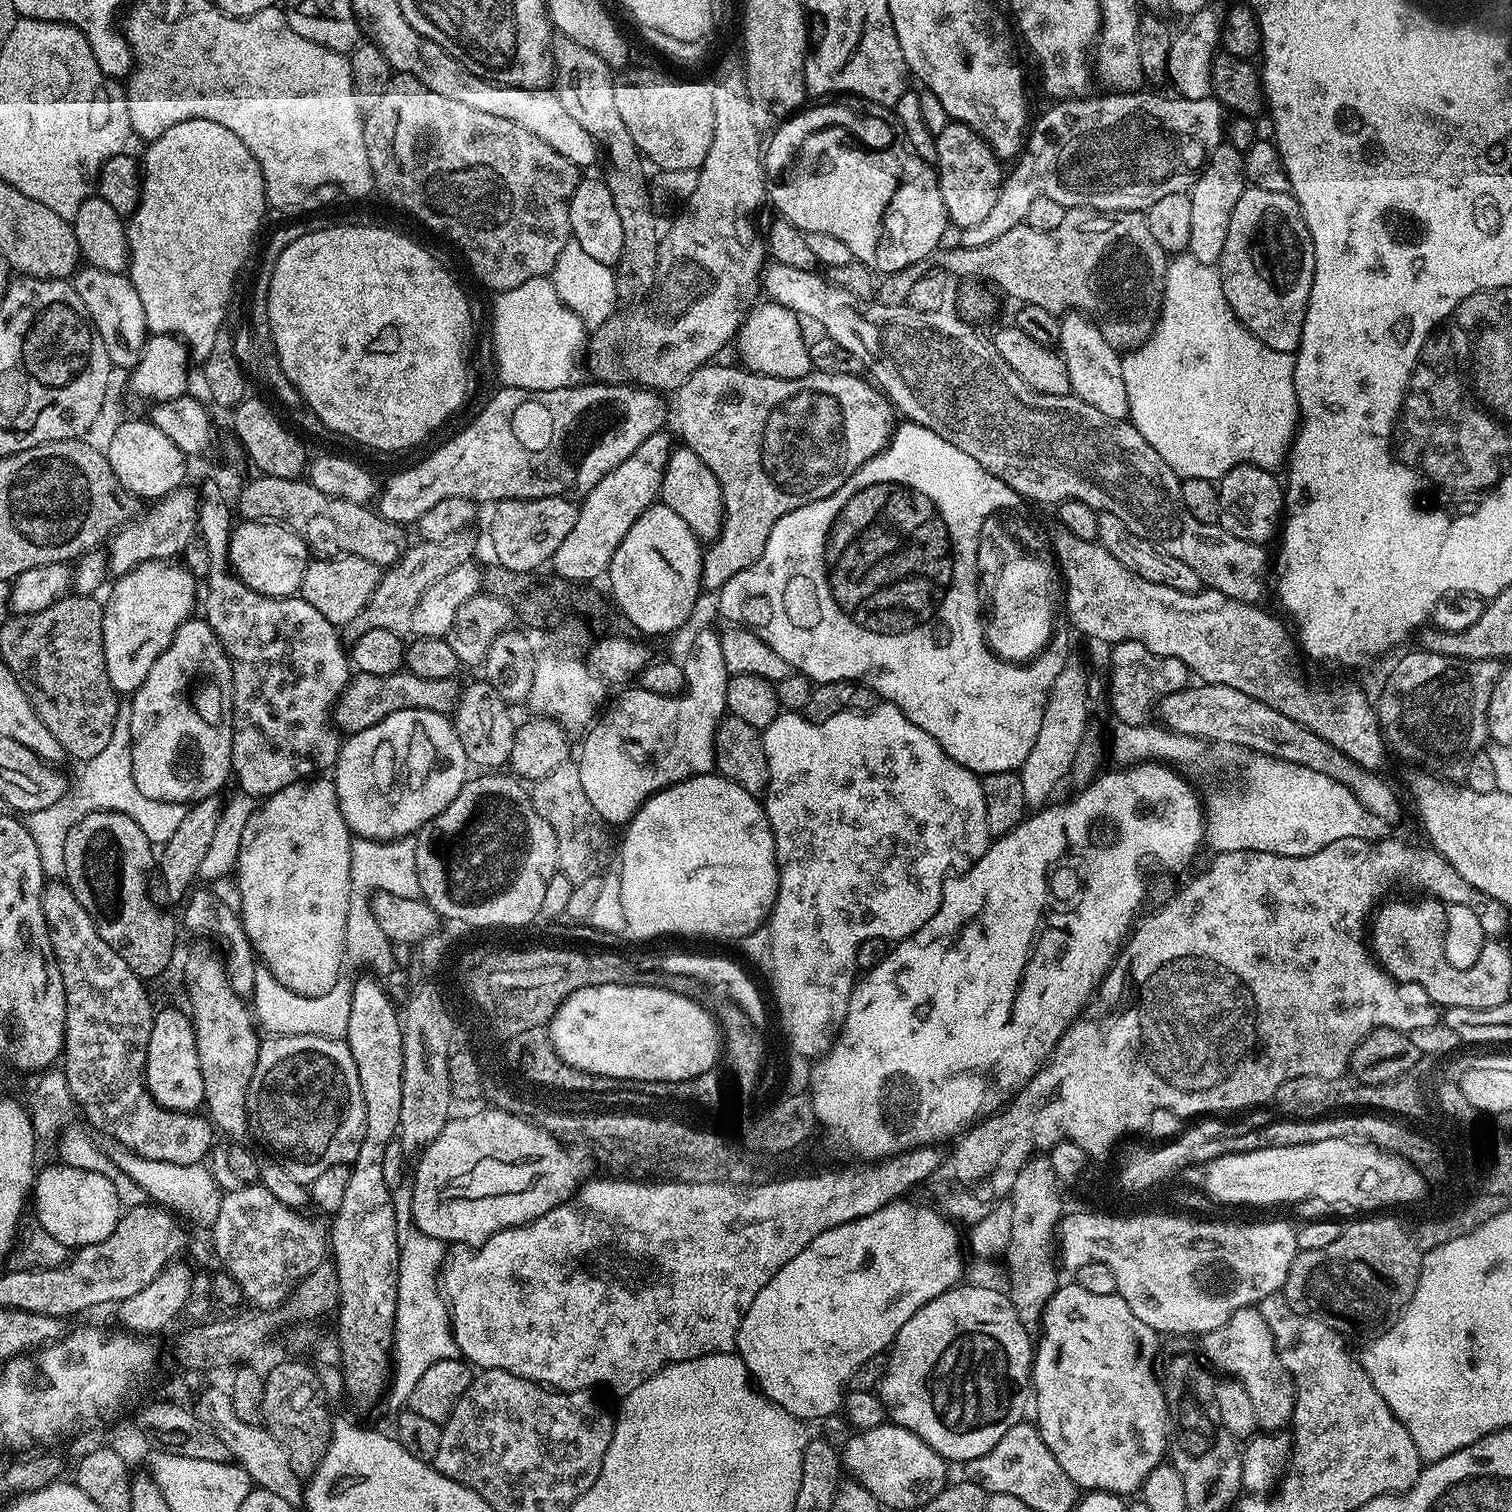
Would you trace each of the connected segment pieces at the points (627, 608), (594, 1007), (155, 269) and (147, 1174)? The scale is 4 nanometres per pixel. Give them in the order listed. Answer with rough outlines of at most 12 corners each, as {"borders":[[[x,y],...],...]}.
{"borders":[[[647,508],[606,573],[620,612],[664,636],[702,593],[701,541]],[[586,986],[547,1026],[570,1066],[688,1080],[716,1067],[703,1003],[654,986]],[[238,134],[145,148],[126,275],[203,362],[269,207]],[[128,1148],[112,1165],[149,1201],[204,1230],[222,1189],[203,1163],[158,1162]]]}

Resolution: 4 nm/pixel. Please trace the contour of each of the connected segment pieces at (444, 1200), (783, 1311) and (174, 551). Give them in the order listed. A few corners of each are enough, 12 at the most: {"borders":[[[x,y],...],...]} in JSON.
{"borders":[[[449,1119],[419,1153],[410,1219],[452,1246],[580,1187],[543,1127]],[[907,1199],[834,1226],[750,1302],[735,1351],[798,1420],[961,1283]],[[188,486],[160,497],[111,537],[113,577],[172,560],[197,535]]]}

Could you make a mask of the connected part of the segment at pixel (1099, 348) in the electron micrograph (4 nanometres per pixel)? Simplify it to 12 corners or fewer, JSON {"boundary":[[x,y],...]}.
{"boundary":[[1087,316],[1059,317],[1071,395],[1128,416],[1121,353]]}

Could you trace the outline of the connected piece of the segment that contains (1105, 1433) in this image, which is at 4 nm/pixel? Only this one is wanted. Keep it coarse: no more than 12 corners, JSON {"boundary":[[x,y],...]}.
{"boundary":[[1057,1287],[1034,1423],[1077,1489],[1139,1493],[1168,1403],[1121,1296]]}

